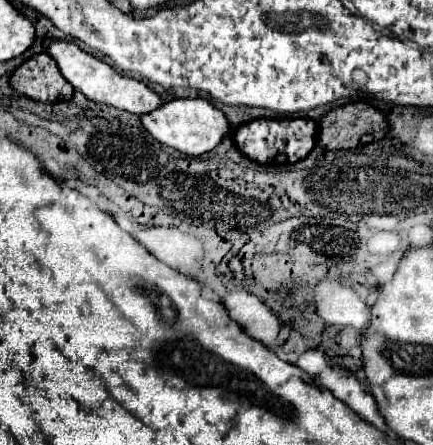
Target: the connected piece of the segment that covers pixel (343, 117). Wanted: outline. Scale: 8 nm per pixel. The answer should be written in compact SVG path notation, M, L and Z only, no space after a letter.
M349 102L345 106L339 106L337 110L329 110L319 120L317 142L327 150L347 150L357 148L359 144L365 142L379 142L385 136L385 132L387 132L387 120L379 110L375 110L365 102Z

